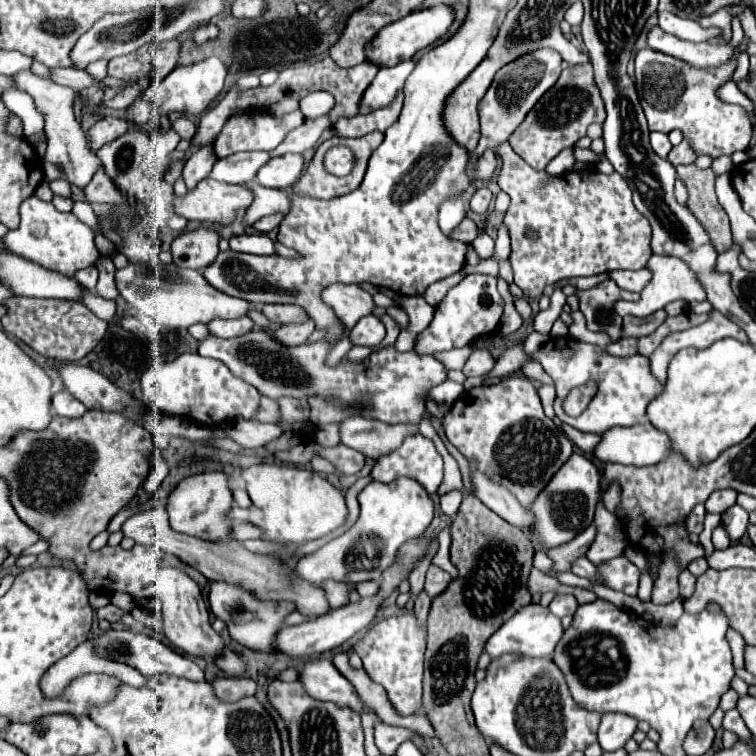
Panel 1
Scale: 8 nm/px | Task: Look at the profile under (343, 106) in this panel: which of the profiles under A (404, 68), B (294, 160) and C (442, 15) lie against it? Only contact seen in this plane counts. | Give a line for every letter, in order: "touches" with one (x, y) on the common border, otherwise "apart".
A: touches (366, 89)
B: apart
C: touches (373, 63)

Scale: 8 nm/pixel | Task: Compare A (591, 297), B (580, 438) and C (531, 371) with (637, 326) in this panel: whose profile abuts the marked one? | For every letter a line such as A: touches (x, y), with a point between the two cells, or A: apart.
A: touches (621, 328)
B: apart
C: apart

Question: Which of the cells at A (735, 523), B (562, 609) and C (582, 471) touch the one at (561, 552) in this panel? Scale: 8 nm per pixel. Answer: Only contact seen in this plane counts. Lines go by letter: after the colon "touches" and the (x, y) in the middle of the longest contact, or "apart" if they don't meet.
A: apart
B: apart
C: touches (571, 538)

